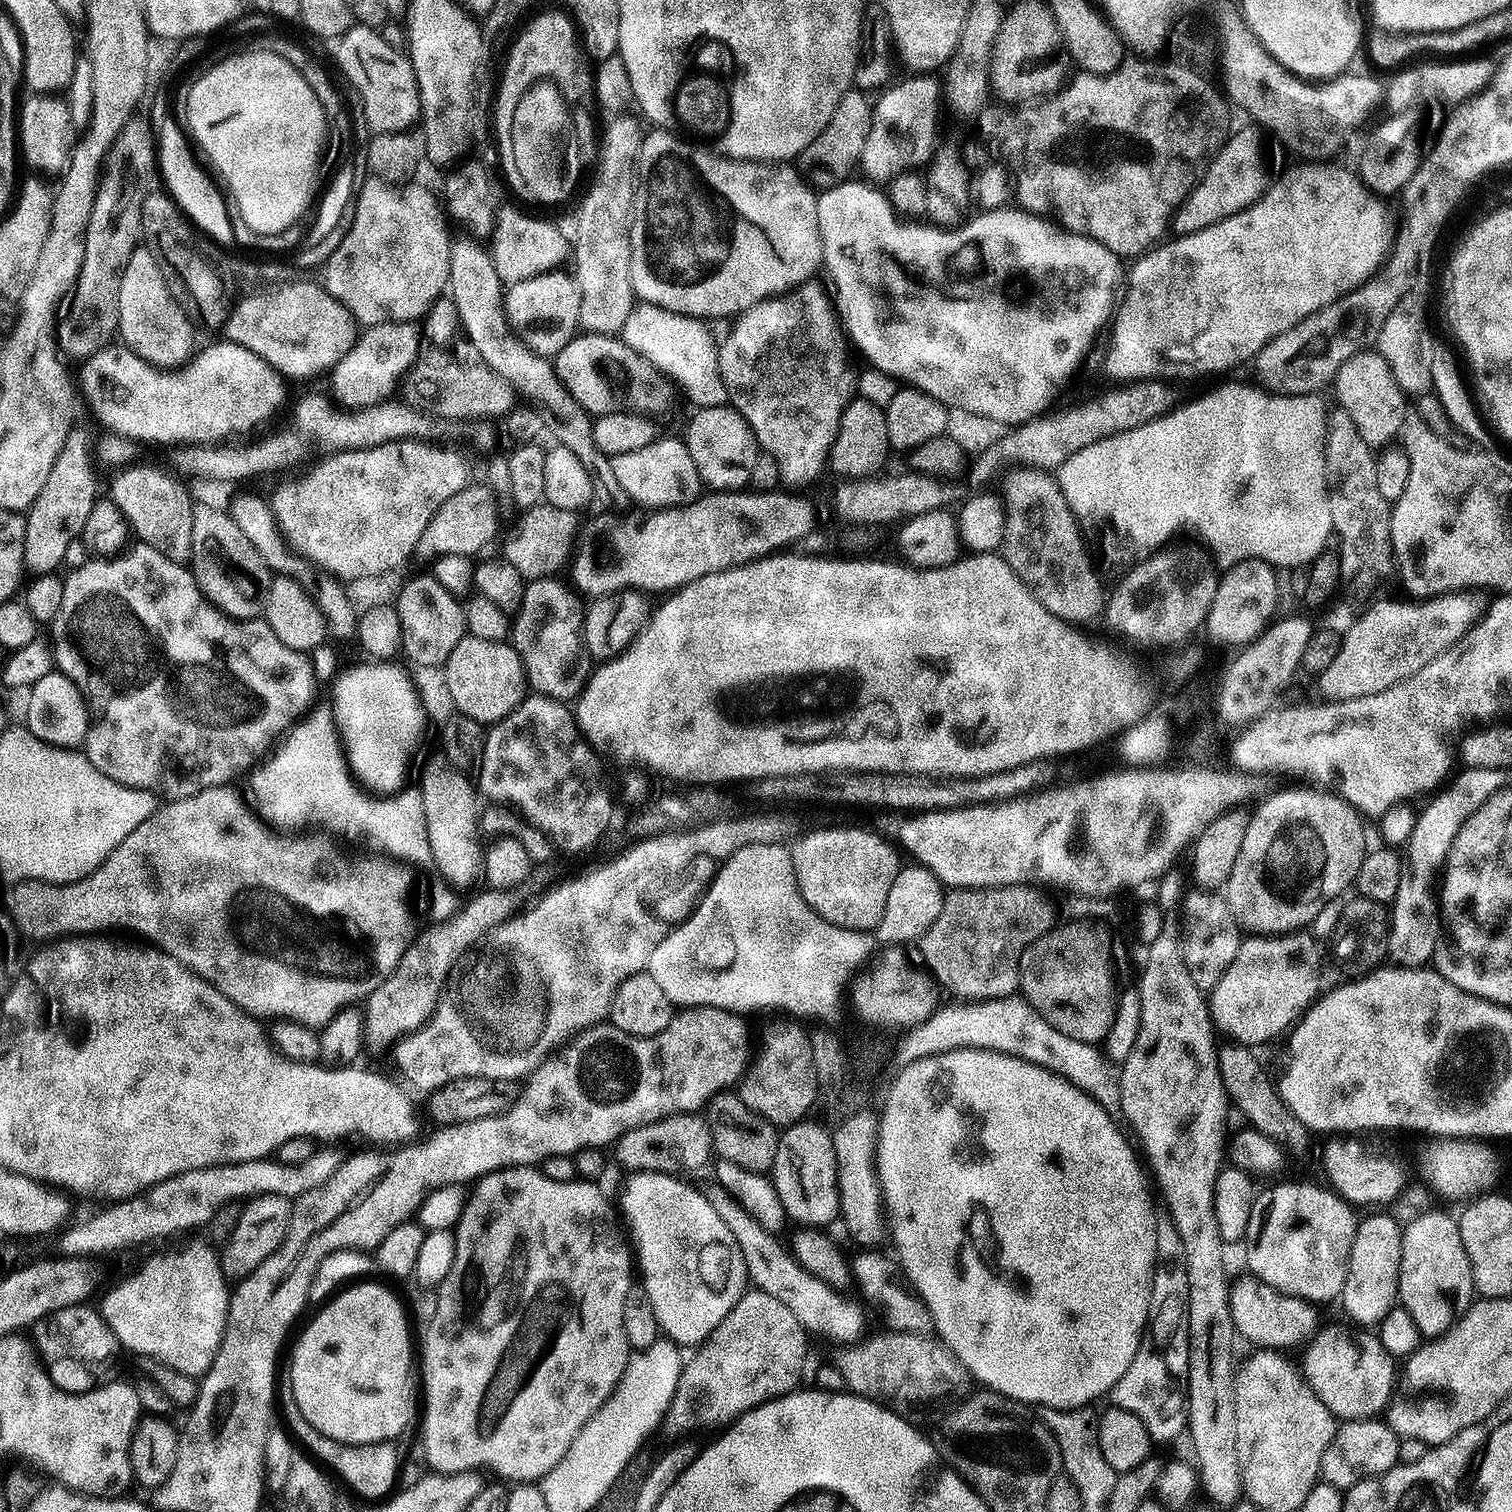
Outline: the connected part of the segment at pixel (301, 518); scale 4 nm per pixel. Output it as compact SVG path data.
M391 440L382 446L359 448L353 452L333 452L325 455L321 459L324 461L321 464L314 465L312 472L306 473L301 480L292 480L289 484L278 485L276 493L270 496L272 514L276 520L277 527L280 528L280 535L297 555L304 557L304 559L315 564L317 568L323 568L325 572L344 582L349 582L348 580L364 580L367 576L384 576L387 572L392 572L395 568L402 567L408 559L410 561L413 559L418 546L418 538L422 538L422 530L426 530L430 518L434 518L434 514L440 509L442 502L449 500L454 494L458 494L458 490L468 487L470 483L467 462L452 449L435 448L434 445L435 443L420 440Z

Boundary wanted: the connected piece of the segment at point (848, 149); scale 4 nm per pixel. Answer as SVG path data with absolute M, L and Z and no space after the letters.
M853 86L848 89L842 98L838 98L838 106L826 122L826 130L806 146L806 150L798 157L798 168L805 180L813 189L823 190L842 184L857 171L862 158L862 146L866 146L866 134L870 134L872 125L872 105L869 99L859 88Z

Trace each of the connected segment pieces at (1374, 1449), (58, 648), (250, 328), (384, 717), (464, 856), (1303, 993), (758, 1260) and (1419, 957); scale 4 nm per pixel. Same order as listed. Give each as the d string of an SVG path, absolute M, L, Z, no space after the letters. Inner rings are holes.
M1383 1419L1345 1420L1337 1427L1330 1446L1322 1454L1320 1480L1341 1490L1347 1490L1359 1480L1368 1480L1390 1471L1398 1463L1401 1437Z
M136 542L115 558L93 559L64 576L62 610L58 610L50 625L50 643L55 667L78 686L78 690L84 695L84 701L88 703L90 727L82 745L82 751L88 761L102 774L106 774L106 778L122 786L141 788L153 792L157 798L167 798L169 801L193 796L207 788L231 785L235 776L240 776L243 772L251 773L269 755L273 745L313 707L312 699L316 696L318 677L311 659L303 652L290 650L290 646L281 642L278 634L274 634L274 630L270 630L270 626L262 618L234 620L215 608L200 593L191 571L184 564L176 564L166 558L166 554L158 554L154 546Z
M296 278L271 290L241 295L239 299L228 313L223 335L233 344L258 354L289 381L331 373L357 340L355 318L326 291L323 283Z
M364 662L356 664L335 677L330 707L340 733L340 743L348 771L369 793L396 794L401 791L408 776L408 763L420 744L424 732L424 704L412 685L412 680L399 668L396 662Z
M443 758L432 760L420 772L418 791L422 794L422 810L426 810L426 830L430 842L430 864L440 871L447 887L452 890L468 888L484 871L485 849L480 848L482 833L480 831L481 801L478 788L472 784L467 775L451 768Z
M1301 930L1282 936L1252 934L1241 939L1240 949L1234 962L1230 962L1226 974L1222 974L1222 978L1214 985L1207 997L1209 1014L1215 1025L1215 1031L1221 1037L1224 1035L1224 1038L1229 1041L1249 1046L1264 1044L1267 1040L1274 1039L1275 1036L1282 1035L1281 1037L1283 1037L1300 1019L1301 1015L1308 1011L1321 991L1320 948L1310 933L1311 931Z
M709 1183L706 1195L710 1206L714 1206L717 1221L734 1234L734 1242L738 1242L738 1250L742 1254L742 1262L748 1271L748 1279L753 1289L770 1294L770 1298L778 1298L794 1318L803 1326L804 1331L813 1337L825 1336L837 1344L847 1346L861 1339L860 1331L864 1328L864 1316L860 1313L861 1305L847 1300L837 1289L826 1286L814 1274L810 1274L797 1262L787 1247L780 1245L779 1235L762 1230L758 1222L731 1196L722 1185Z
M1464 768L1458 772L1429 799L1433 800L1424 809L1419 809L1416 825L1406 845L1406 879L1390 905L1387 955L1393 965L1401 968L1422 968L1433 959L1442 940L1442 921L1432 879L1435 876L1437 879L1443 869L1450 846L1466 818L1470 818L1482 802L1510 784L1509 773L1502 768Z

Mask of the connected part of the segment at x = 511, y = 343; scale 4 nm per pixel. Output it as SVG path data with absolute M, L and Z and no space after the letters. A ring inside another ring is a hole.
M472 238L457 239L451 248L451 264L448 292L459 314L459 325L465 330L473 348L479 353L477 359L509 379L517 395L527 403L542 409L547 418L532 432L532 436L519 436L517 443L538 445L548 451L564 448L573 451L590 475L591 502L589 509L595 515L618 514L631 507L631 500L614 475L611 457L598 449L593 436L593 417L582 409L573 396L562 386L556 367L549 357L538 355L510 333L504 316L504 288L495 270L491 253L479 241Z

